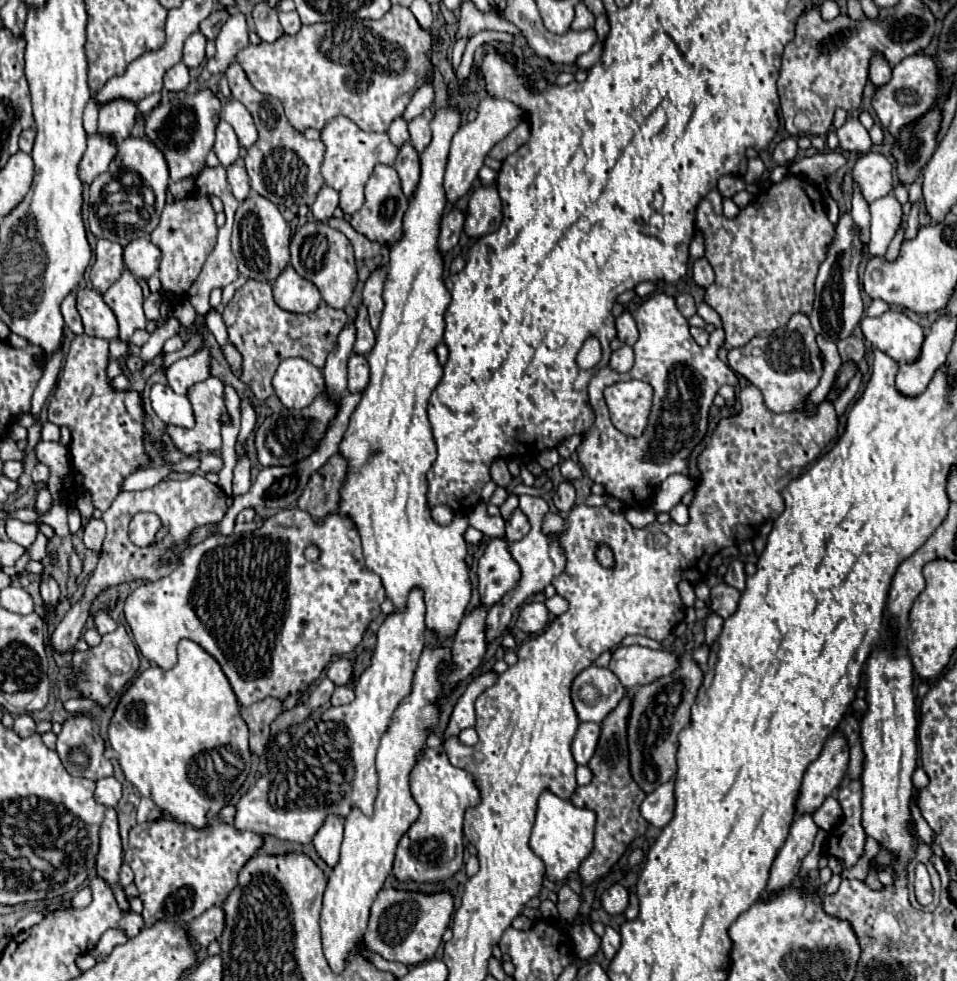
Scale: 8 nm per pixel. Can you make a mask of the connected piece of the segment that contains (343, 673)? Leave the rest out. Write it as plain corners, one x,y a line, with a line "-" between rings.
346,657
336,659
336,661
330,663
326,675
328,675
328,679
330,679
334,685
346,685
348,679
352,677
352,663
350,663

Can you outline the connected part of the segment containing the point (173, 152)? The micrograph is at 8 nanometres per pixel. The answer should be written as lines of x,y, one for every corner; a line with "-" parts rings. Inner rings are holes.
202,89
196,95
180,97
170,103
160,103
146,115
146,137
150,137
166,155
172,181
198,177
206,165
206,155
214,145
214,131
220,113
220,101

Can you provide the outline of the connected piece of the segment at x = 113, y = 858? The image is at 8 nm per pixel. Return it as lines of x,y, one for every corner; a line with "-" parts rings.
108,807
106,819
100,829
100,851
98,851
98,859
96,859
96,875
112,887
120,909
128,911
130,903
128,903
124,887
120,885
120,879
118,879
120,865
122,865
122,841
118,835
118,819
116,819
116,811
112,807

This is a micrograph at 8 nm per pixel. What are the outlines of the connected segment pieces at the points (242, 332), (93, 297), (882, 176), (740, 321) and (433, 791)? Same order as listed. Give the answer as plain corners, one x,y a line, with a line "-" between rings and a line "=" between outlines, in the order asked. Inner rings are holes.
250,279
246,285
242,285
236,291
234,299
224,309
222,319
228,327
230,341
242,353
242,361
244,361
242,381
250,385
252,393
258,399
268,399
270,395
274,395
272,389
274,371
288,357
308,359
314,367
322,369
328,353
334,349
338,333
348,321
342,309
332,309
326,303
320,303
316,311
306,315
284,311
274,303
272,285
268,281
254,281
254,279
=
94,289
78,291
78,311
84,323
84,333
100,339
118,337
118,321
112,309
102,301
102,295
=
870,151
858,157
850,171
852,183
856,183
868,203
888,195
894,187
894,175
890,161
878,151
=
788,175
782,183
768,187
764,201
758,197
742,209
736,219
722,215
722,195
712,189
696,209
696,227
706,237
706,259
710,261
716,281
706,289
706,303
720,315
726,333
724,349
746,345
752,337
770,335
778,327
786,325
794,313
810,313
814,303
814,279
826,251
834,239
834,225
824,213
822,197
812,183
802,177
=
444,747
422,751
410,775
410,789
422,813
398,843
394,859
394,877
398,881
416,883
446,881
462,867
462,857
458,857
460,847
464,843
462,821
466,809
476,807
480,803
480,791
468,771
454,767
448,761

